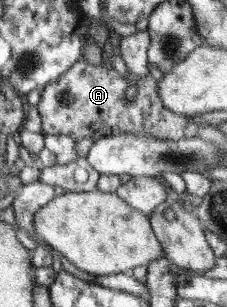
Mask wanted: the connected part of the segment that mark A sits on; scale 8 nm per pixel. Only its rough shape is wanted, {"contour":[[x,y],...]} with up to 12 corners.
{"contour":[[80,59],[41,90],[42,134],[177,140],[204,125]]}

